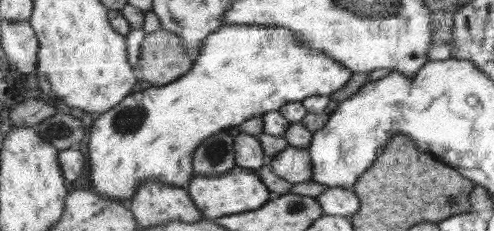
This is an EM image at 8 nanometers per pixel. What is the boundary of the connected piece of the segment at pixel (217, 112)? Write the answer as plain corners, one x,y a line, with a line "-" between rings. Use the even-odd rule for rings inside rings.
221,25
220,29
215,30
204,40
204,46
195,57
196,61
193,63
192,69
175,82
163,86
151,86
141,92
133,92
133,95
128,95
124,101
113,106
113,109
95,117
88,143
89,165
91,166
90,180
95,192
99,192
101,196
107,196
107,198
115,198
115,200
119,200
121,203
128,203
131,201
131,198
133,198
133,194
137,192
137,186
149,180
159,180
159,182
163,182
163,184
171,184
188,190
189,182
191,182
195,176
192,170
193,153
205,139
212,137
212,135
216,133
228,131
231,127
240,126
241,123
247,122
249,118
267,114
270,111
277,111
280,107
285,106
289,102
301,102
305,98
314,95
329,96
335,94
341,87
348,85
349,78
353,75
351,69
345,67
344,64
333,61
333,59
329,59
329,55
325,55
325,53
321,53
321,51
315,51
315,49
302,47
300,42
297,42
297,39
293,36
293,31
285,29
285,27

